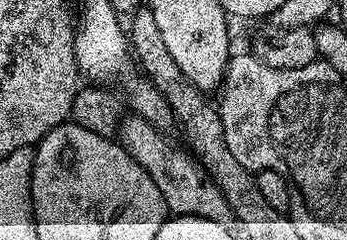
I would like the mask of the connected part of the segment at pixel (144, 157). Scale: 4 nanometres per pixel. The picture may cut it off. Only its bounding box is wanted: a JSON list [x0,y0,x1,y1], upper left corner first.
[119,115,231,222]

